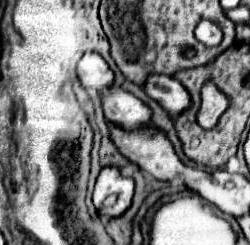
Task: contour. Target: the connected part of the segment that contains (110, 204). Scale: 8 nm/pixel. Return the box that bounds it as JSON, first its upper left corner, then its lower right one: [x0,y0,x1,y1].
[94,166,134,216]

